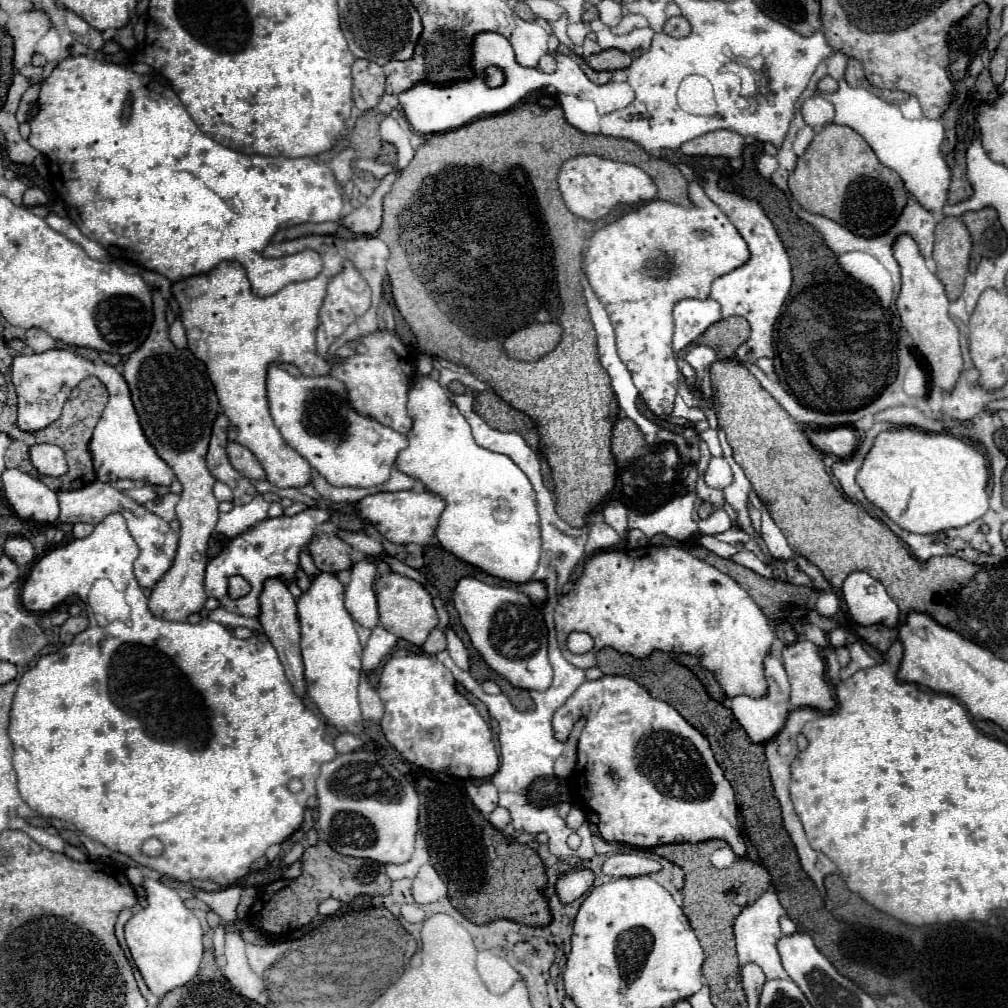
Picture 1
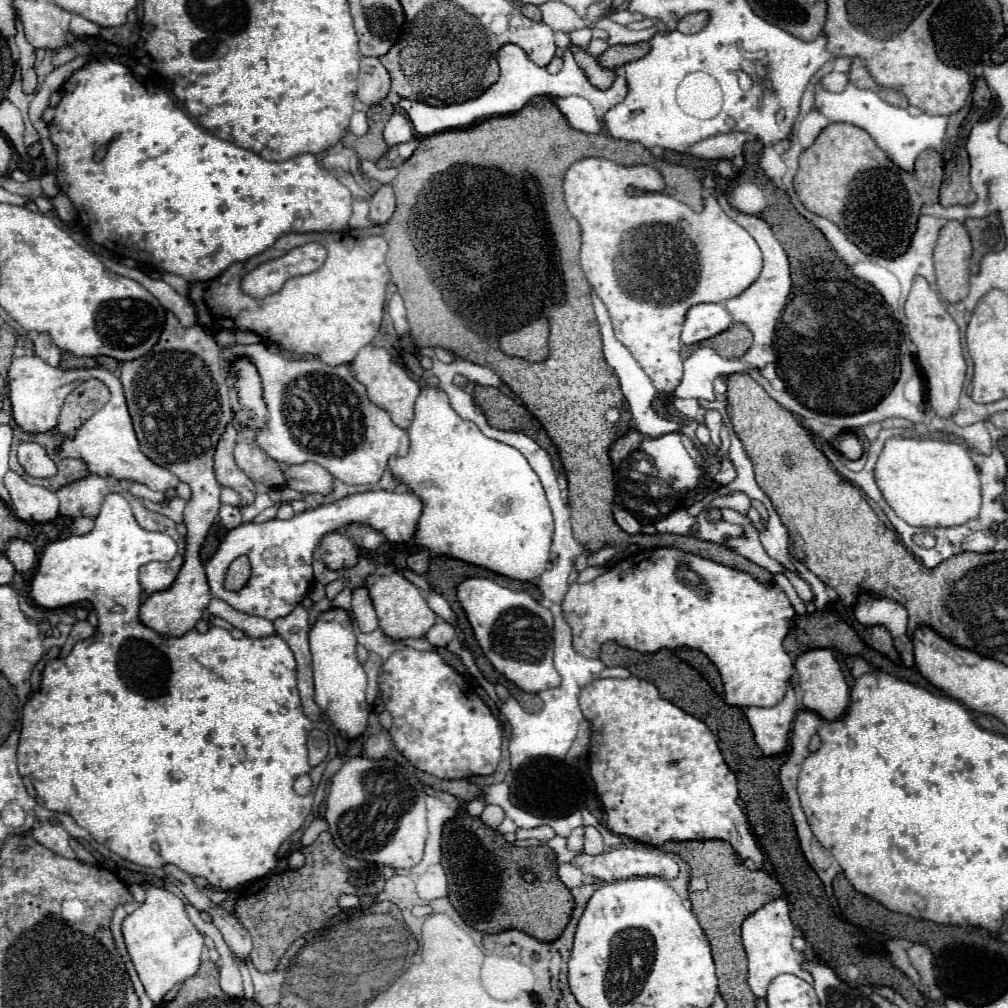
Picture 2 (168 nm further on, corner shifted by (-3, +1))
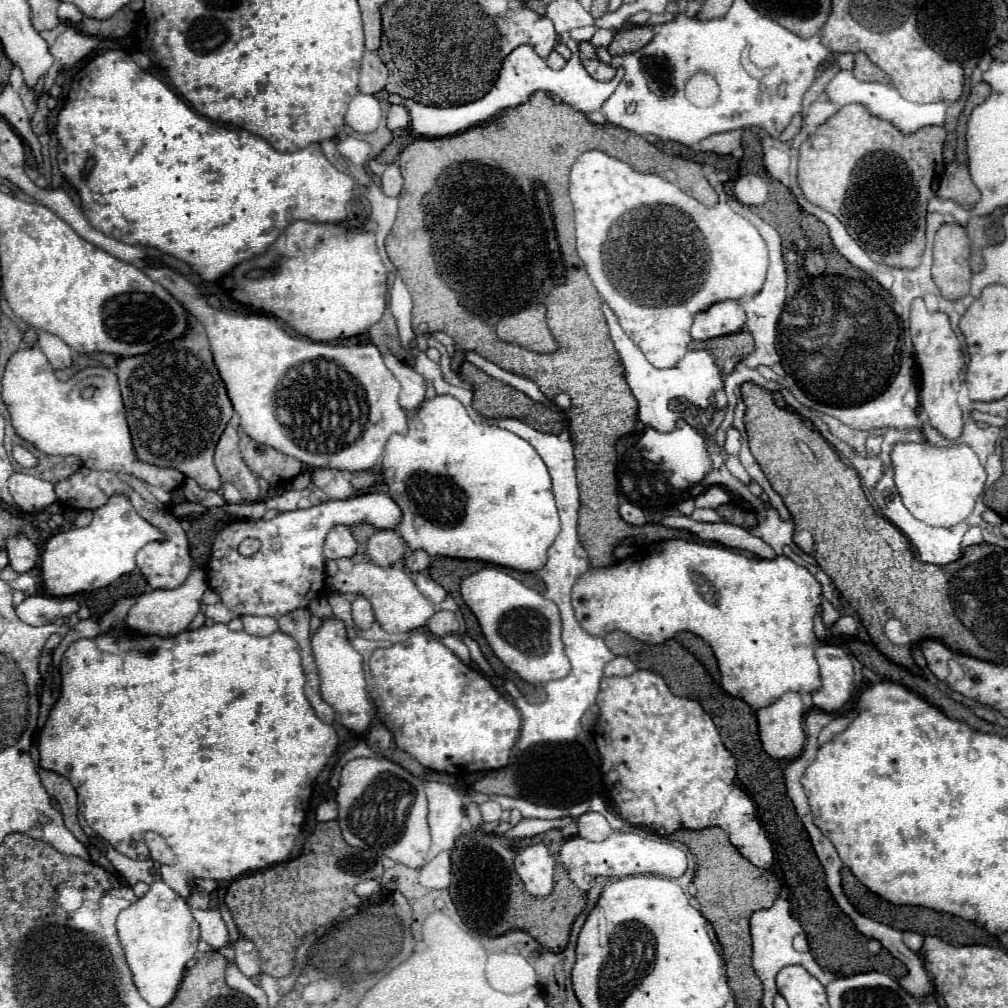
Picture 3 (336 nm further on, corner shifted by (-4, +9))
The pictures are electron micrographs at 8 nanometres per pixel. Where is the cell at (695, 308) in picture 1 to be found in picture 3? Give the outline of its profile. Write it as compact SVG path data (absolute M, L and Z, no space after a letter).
M722 301L714 303L710 309L696 315L692 325L692 339L696 341L708 341L722 335L738 333L746 327L744 309L736 301Z

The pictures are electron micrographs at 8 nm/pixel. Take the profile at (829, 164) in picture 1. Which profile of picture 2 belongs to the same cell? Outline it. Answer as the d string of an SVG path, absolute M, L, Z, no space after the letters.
M831 123L819 133L815 143L801 153L799 171L793 179L793 185L799 201L805 205L807 211L827 217L829 221L835 221L835 225L839 225L839 229L843 229L843 233L861 251L871 255L881 255L881 257L895 257L907 249L909 239L915 231L921 207L925 203L933 205L937 201L941 179L943 179L943 159L939 153L925 151L917 159L915 173L911 175L911 173L899 171L899 167L895 167L889 161L889 157L875 145L875 141L867 131L849 123Z

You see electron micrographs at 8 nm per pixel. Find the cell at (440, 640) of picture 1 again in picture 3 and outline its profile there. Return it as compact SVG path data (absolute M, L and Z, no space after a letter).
M438 611L434 613L430 619L428 619L428 629L438 635L438 637L444 637L444 635L452 635L458 631L458 621L456 621L456 615L452 611Z

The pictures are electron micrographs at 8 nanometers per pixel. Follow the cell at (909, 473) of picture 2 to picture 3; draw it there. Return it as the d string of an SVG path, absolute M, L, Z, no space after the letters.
M898 443L892 449L894 481L906 509L926 525L952 527L964 521L980 493L984 491L986 471L968 445L934 447L930 443Z

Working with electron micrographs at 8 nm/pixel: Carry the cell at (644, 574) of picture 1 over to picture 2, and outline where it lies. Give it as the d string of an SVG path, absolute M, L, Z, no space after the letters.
M675 547L641 551L637 557L615 563L585 585L571 585L561 609L565 621L571 625L575 651L583 657L599 657L599 649L607 641L615 641L639 653L655 653L663 647L689 647L703 651L721 673L725 701L729 705L777 705L785 695L787 681L795 673L793 661L783 649L783 639L789 633L795 617L795 609L791 607L785 593L777 585L761 585L743 571L683 553Z

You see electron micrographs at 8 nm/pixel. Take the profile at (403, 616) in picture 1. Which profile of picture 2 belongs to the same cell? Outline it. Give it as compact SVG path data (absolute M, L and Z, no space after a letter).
M393 571L389 575L371 575L367 579L365 587L373 599L373 605L375 605L377 617L379 617L379 627L387 637L419 639L419 637L425 637L425 633L427 633L427 629L431 629L431 625L435 625L437 617L429 609L423 593L411 581L407 581L399 571Z

